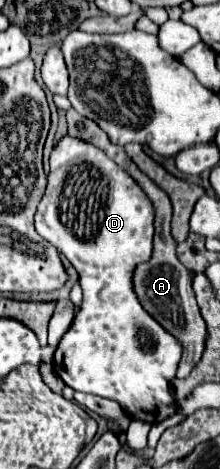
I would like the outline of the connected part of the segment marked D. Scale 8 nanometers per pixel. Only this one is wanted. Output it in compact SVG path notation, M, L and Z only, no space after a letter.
M68 137L56 145L48 173L48 187L44 199L38 205L34 225L36 231L74 265L80 275L84 299L78 317L72 321L70 329L58 343L58 349L54 353L54 369L74 391L112 399L130 419L140 419L146 423L158 423L178 411L178 403L170 387L182 355L180 341L142 309L132 291L134 267L142 261L148 261L152 255L152 221L152 203L144 191L100 149Z

